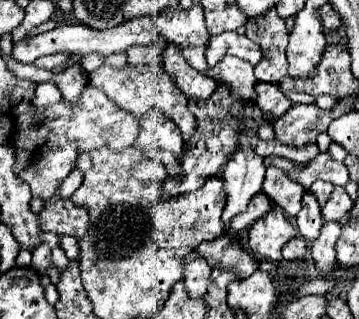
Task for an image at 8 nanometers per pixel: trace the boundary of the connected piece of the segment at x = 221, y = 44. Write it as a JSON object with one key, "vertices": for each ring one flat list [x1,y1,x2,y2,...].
{"vertices":[[233,31,225,35,213,35,209,39,209,49,207,49,209,67,217,65,225,55,233,55,243,61,249,61,251,65,257,65,261,61,261,47,251,39,247,39,245,35,237,35]]}

